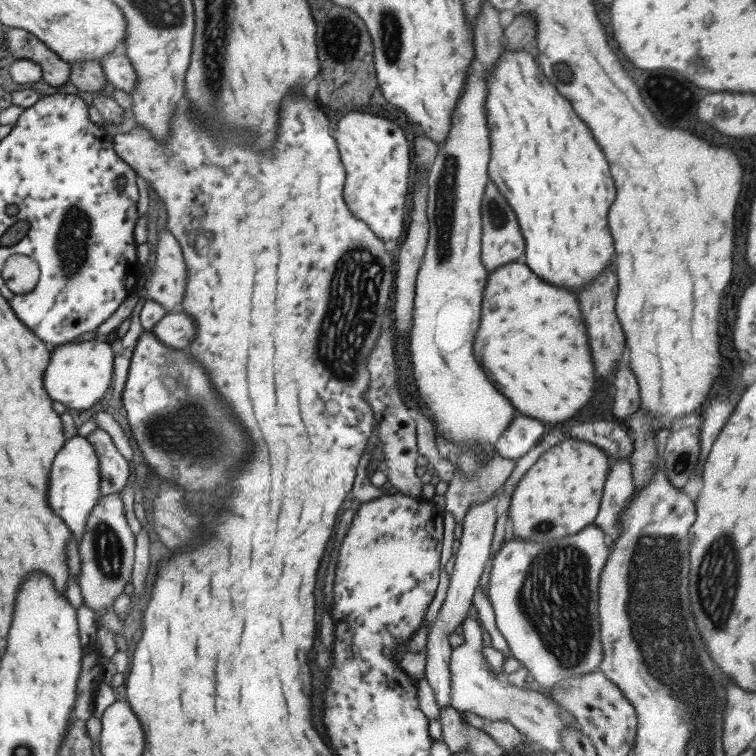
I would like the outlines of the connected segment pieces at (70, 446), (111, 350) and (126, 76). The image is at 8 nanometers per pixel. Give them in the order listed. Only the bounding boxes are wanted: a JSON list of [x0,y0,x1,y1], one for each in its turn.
[[47,434,99,544],[43,339,116,410],[99,51,138,95]]

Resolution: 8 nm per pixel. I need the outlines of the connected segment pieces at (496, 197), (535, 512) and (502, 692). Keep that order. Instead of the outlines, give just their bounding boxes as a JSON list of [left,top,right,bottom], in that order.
[[480,180,525,272],[506,440,609,543],[447,604,567,753]]

